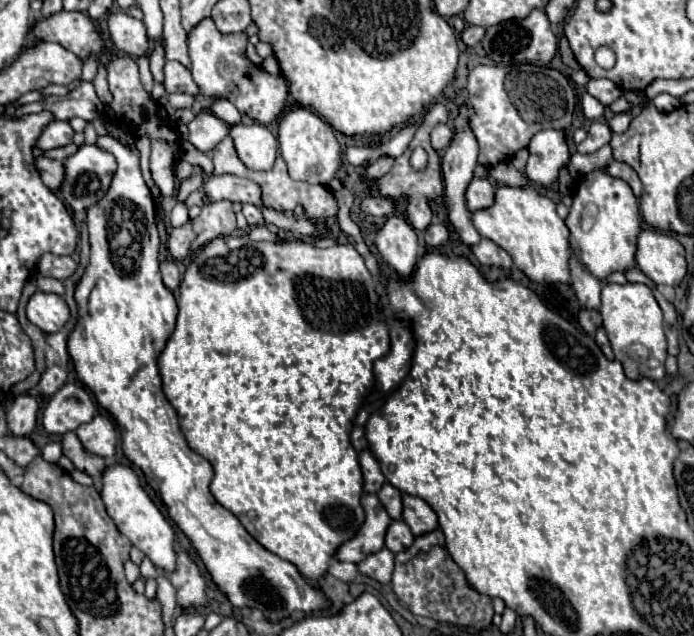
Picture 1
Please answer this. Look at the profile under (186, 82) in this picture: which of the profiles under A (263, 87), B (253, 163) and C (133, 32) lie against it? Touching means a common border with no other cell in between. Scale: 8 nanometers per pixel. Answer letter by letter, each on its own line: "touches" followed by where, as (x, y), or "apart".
A: touches (194, 80)
B: apart
C: apart

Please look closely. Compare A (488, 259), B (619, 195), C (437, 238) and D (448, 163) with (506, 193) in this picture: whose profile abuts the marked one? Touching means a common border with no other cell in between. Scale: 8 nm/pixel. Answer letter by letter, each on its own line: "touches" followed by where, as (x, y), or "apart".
A: touches (501, 248)
B: touches (568, 236)
C: apart
D: touches (474, 226)

